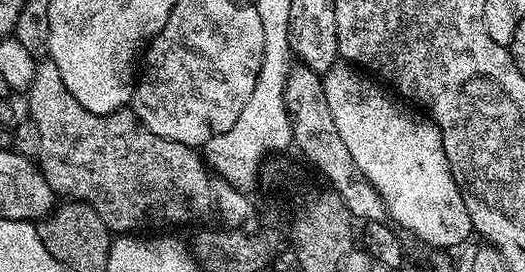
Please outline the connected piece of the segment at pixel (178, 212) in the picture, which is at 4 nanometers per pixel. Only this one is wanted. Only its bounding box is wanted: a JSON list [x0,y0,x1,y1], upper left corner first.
[24,57,212,233]

